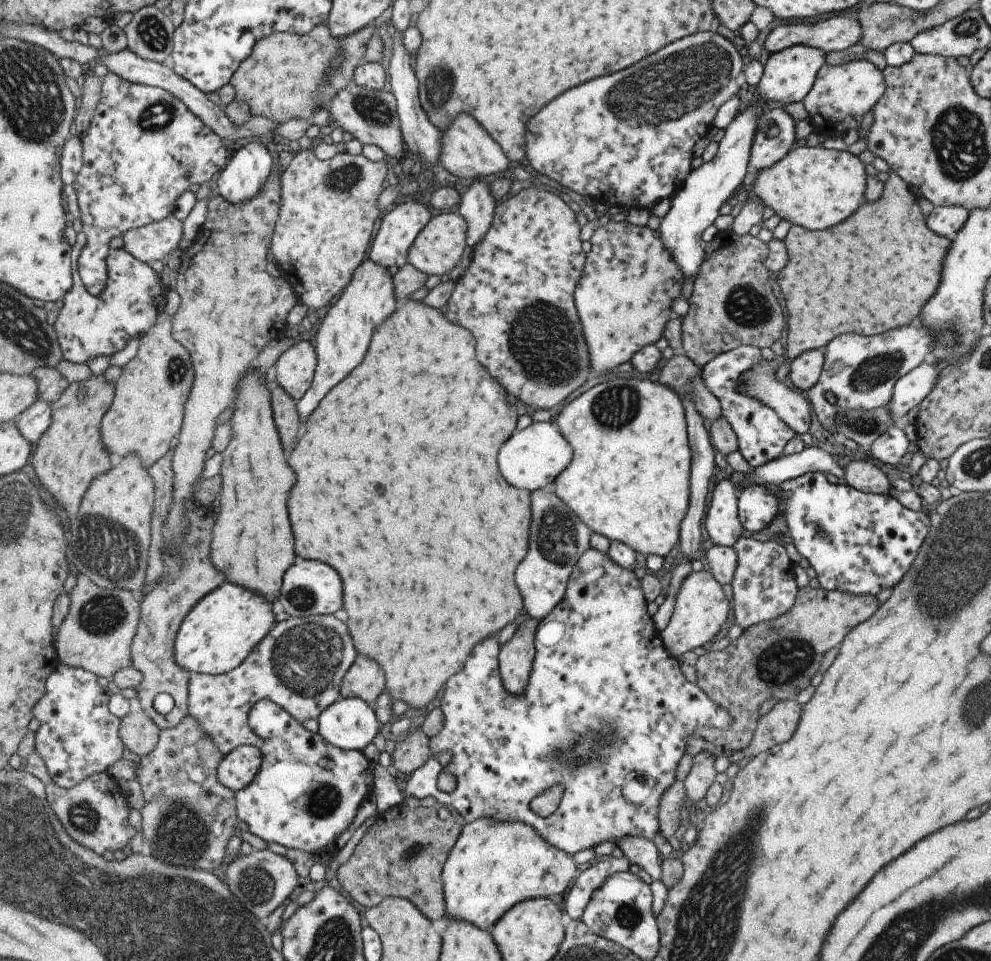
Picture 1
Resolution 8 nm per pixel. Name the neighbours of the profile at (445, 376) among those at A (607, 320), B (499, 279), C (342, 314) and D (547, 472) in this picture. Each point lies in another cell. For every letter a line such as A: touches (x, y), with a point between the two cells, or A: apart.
A: apart
B: touches (477, 359)
C: touches (347, 375)
D: touches (501, 473)

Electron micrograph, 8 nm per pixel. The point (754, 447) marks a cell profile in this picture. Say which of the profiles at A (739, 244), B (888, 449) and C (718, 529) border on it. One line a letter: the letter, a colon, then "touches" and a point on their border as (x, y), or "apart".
A: touches (727, 350)
B: apart
C: apart

